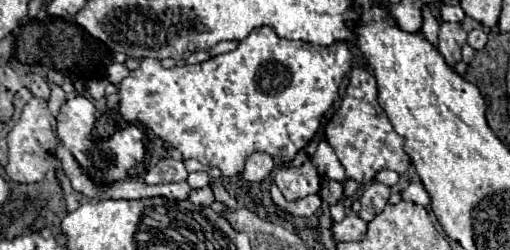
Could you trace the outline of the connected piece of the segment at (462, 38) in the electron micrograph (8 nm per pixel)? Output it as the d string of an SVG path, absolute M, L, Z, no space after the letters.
M444 22L440 26L440 36L438 36L438 50L446 58L448 64L454 64L460 60L460 50L462 44L466 42L466 32L462 24L456 22Z

